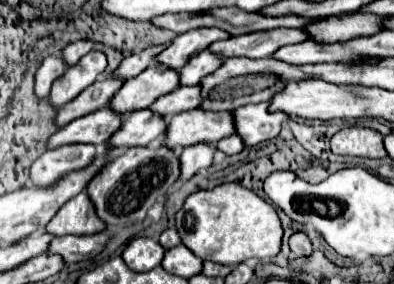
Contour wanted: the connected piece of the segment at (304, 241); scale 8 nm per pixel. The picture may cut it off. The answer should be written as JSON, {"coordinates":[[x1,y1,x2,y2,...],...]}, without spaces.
{"coordinates":[[298,231,298,233,294,233,290,237,290,249,292,249,292,253,296,257,308,257,312,253,312,243,310,243,310,239,308,239,306,233]]}

